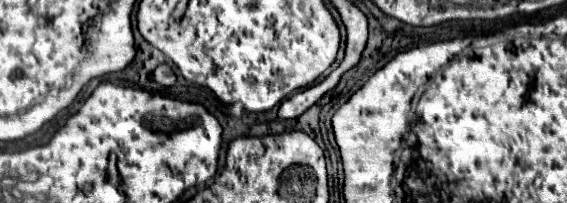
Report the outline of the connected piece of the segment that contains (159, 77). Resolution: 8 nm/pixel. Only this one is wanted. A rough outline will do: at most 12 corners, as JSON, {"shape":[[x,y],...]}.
{"shape":[[168,64],[154,70],[154,78],[166,88],[176,82]]}

